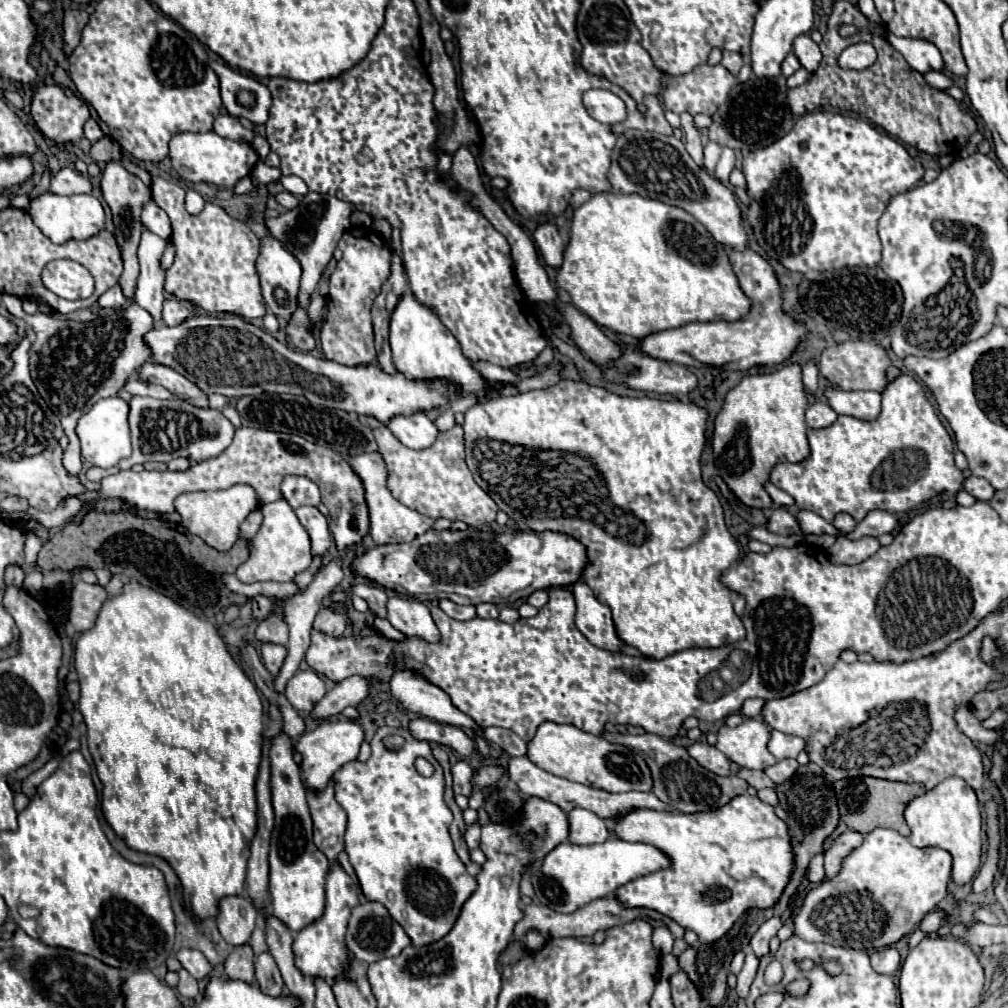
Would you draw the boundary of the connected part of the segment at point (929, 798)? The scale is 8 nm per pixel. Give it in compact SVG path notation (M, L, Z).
M948 777L926 795L916 797L906 807L906 821L916 847L940 847L952 855L952 881L966 885L974 879L982 859L982 819L976 793L958 777Z

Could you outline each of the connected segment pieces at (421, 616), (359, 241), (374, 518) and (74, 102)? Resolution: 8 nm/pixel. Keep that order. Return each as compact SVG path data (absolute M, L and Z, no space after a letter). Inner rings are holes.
M392 595L386 603L388 621L394 629L402 631L406 637L424 637L426 641L438 641L440 633L430 617L428 607L414 597Z
M354 227L354 229L346 231L344 237L340 239L340 249L342 249L342 259L338 261L338 267L330 275L330 291L326 297L328 299L328 317L320 331L322 353L326 359L342 363L342 365L370 365L376 359L376 351L374 351L374 343L372 343L374 333L372 333L370 309L372 309L372 301L380 293L382 283L390 275L390 249L380 239L380 235L376 235L372 229L366 229L366 227Z
M362 453L362 455L356 455L348 461L354 467L354 471L360 475L360 479L364 481L366 501L368 501L368 509L370 509L370 535L376 545L412 541L420 533L426 533L428 529L432 529L432 525L434 525L432 517L426 517L414 509L408 509L406 505L402 505L398 499L392 497L392 493L386 485L386 479L388 479L386 463L380 453Z
M44 85L32 97L30 115L54 143L74 143L84 137L82 129L90 119L90 109L80 97L66 97L60 85Z

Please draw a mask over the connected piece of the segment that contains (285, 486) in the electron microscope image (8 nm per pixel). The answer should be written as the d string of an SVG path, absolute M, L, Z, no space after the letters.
M288 475L282 481L282 497L292 505L292 509L298 509L302 505L320 505L320 491L316 483L298 475Z

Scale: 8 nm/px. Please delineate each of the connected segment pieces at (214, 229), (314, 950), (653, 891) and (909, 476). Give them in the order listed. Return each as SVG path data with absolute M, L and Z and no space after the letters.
M152 177L150 189L152 201L164 209L172 221L172 245L176 247L174 263L166 271L164 289L176 299L192 301L208 313L224 311L244 319L264 317L266 307L256 273L260 241L254 231L214 203L206 203L198 215L190 215L184 207L186 189L176 181Z
M334 863L328 877L326 877L326 909L324 915L314 921L312 925L304 927L302 931L298 931L296 939L294 939L294 959L296 959L296 967L304 977L310 979L324 979L328 983L334 983L336 977L340 977L346 967L350 965L350 949L346 947L346 927L348 927L348 919L350 919L350 911L358 905L358 887L356 883L344 873L344 869Z
M738 795L724 807L706 813L632 809L614 821L614 833L618 839L628 843L648 843L670 859L668 869L648 873L618 887L618 903L622 907L654 909L674 919L680 927L692 929L698 935L700 943L712 943L724 937L724 933L744 913L744 909L772 907L788 883L788 873L792 873L792 847L788 841L788 827L782 819L776 817L770 805L750 795Z
M900 375L882 391L882 415L874 421L862 421L856 417L840 415L834 425L824 429L812 429L808 433L810 457L800 463L778 463L770 475L770 481L794 497L798 509L812 511L826 521L832 521L836 513L850 513L856 521L862 521L868 511L882 509L888 513L908 511L922 501L936 497L938 493L956 495L962 489L964 475L954 465L954 443L936 415L922 385L912 375Z

